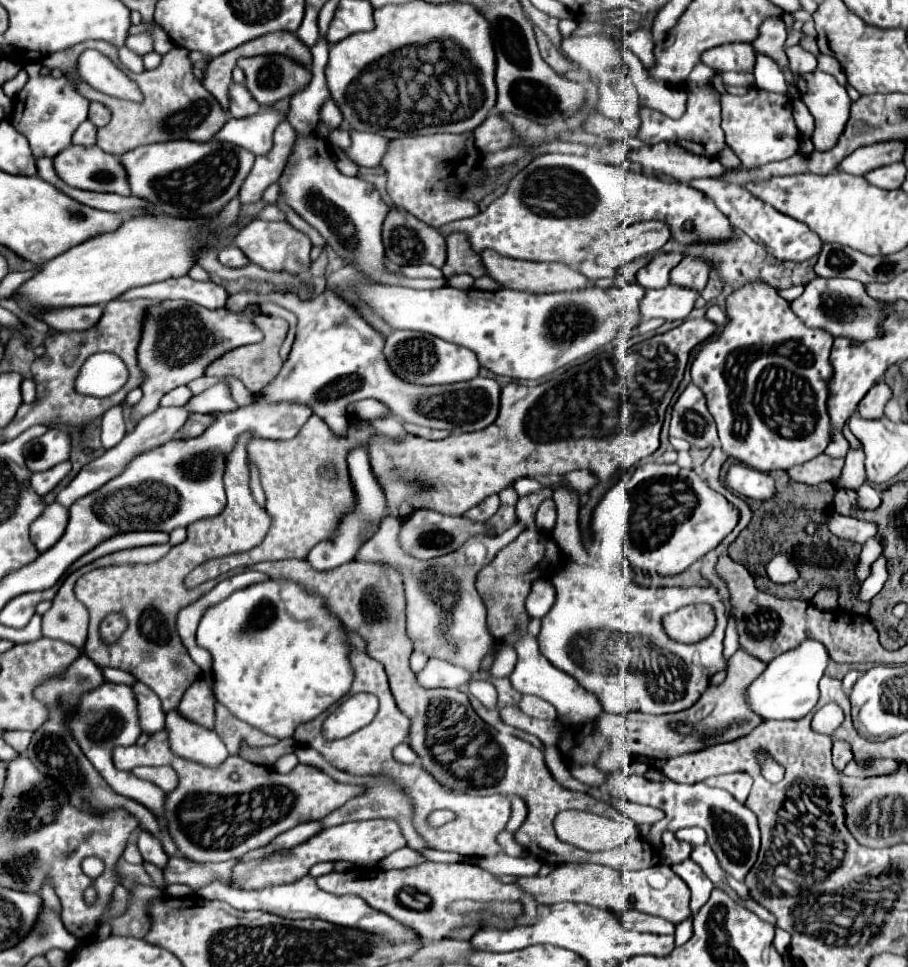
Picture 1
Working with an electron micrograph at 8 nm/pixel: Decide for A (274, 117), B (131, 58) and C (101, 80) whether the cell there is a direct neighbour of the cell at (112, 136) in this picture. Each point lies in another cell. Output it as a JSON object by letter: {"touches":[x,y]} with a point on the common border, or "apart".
{"A":{"touches":[219,130]},"B":{"touches":[135,72]},"C":{"touches":[114,96]}}

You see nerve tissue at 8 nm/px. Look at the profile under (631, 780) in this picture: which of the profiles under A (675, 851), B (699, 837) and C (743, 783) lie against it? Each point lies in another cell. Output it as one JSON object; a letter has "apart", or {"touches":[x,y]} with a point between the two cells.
{"A":{"touches":[661,835]},"B":{"touches":[695,826]},"C":{"touches":[725,790]}}

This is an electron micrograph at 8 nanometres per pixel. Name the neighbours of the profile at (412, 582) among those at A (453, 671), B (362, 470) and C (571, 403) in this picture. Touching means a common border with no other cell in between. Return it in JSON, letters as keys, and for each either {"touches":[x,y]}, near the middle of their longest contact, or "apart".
{"A":{"touches":[455,664]},"B":{"touches":[360,548]},"C":{"touches":[394,516]}}

